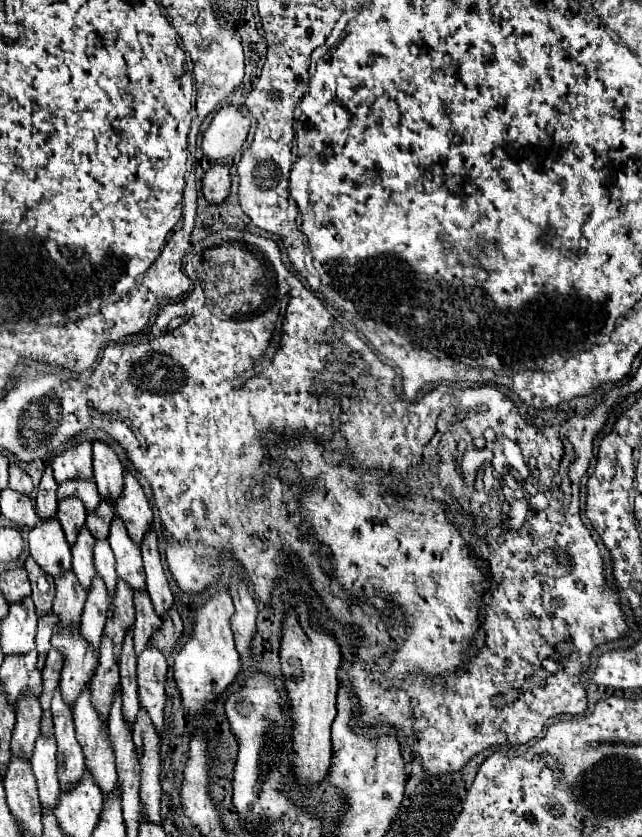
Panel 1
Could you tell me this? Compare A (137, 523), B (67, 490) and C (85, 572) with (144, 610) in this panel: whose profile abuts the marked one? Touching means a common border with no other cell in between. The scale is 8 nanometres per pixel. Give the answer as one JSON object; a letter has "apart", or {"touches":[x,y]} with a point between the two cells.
{"A":"apart","B":"apart","C":"apart"}

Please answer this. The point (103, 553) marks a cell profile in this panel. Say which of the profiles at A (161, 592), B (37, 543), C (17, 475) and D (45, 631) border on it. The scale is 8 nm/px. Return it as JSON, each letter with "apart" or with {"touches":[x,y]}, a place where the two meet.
{"A":"apart","B":"apart","C":"apart","D":"apart"}

